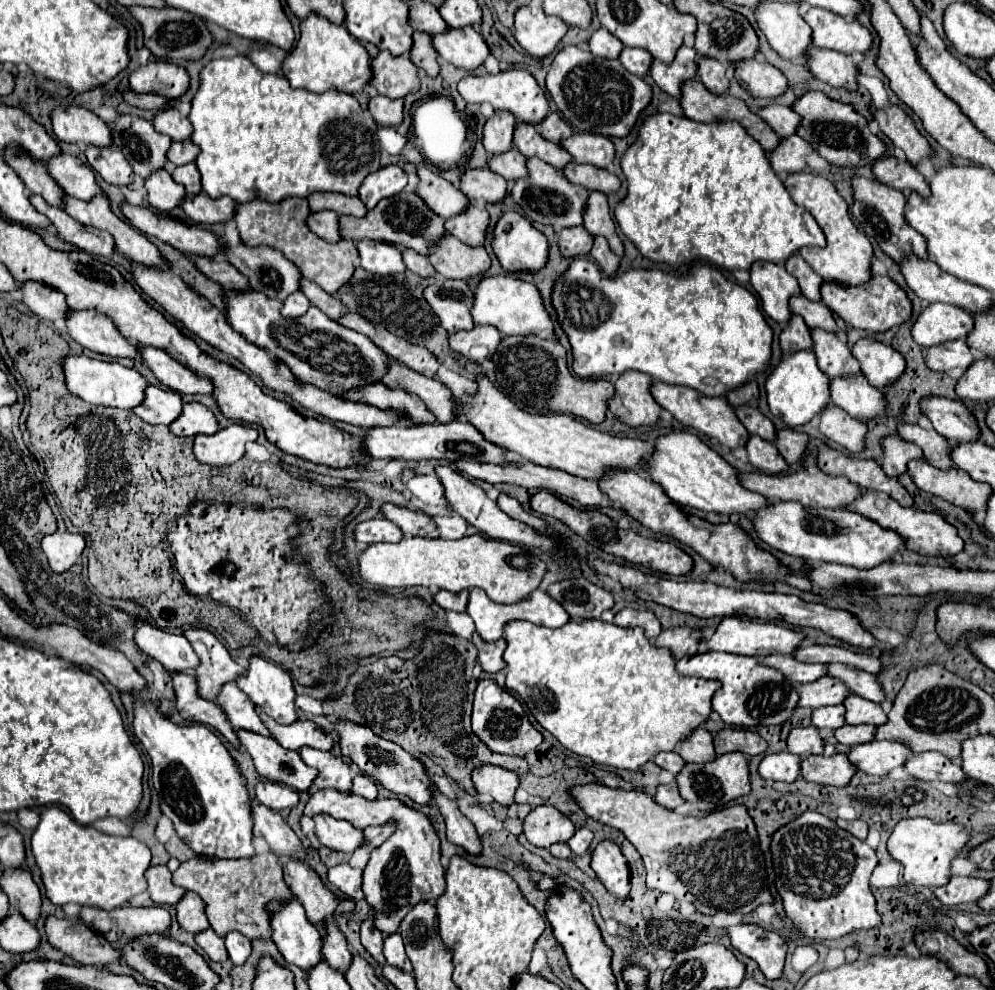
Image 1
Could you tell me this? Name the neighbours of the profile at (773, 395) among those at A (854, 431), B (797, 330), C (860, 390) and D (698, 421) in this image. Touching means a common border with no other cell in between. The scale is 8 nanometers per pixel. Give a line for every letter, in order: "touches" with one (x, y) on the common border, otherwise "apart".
A: touches (824, 408)
B: touches (797, 351)
C: touches (830, 390)
D: apart

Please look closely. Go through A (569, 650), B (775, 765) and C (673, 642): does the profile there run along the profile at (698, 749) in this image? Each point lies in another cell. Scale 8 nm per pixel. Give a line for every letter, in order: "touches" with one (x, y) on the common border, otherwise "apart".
A: touches (687, 735)
B: apart
C: apart

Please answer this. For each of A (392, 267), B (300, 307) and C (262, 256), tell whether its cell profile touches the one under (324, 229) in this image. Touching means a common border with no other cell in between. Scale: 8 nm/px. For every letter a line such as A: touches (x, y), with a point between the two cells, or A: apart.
A: apart
B: apart
C: apart

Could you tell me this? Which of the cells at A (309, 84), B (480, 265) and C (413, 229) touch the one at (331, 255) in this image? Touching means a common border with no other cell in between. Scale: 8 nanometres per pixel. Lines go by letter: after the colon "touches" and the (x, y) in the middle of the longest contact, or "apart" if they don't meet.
A: apart
B: apart
C: touches (349, 239)

